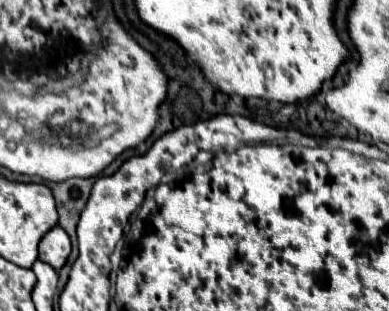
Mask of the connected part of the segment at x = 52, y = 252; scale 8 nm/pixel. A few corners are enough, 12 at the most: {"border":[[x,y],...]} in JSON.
{"border":[[61,226],[39,242],[39,260],[59,270],[71,254]]}

